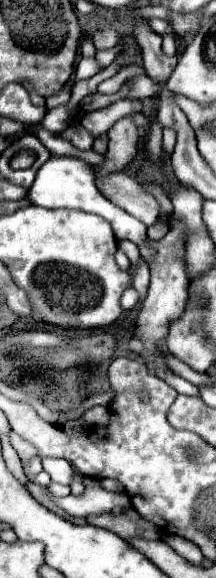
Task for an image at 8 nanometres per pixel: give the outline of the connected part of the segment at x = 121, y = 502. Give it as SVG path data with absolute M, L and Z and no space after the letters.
M84 480L84 494L74 498L72 494L66 498L54 498L54 502L66 510L70 516L90 516L90 514L106 514L112 512L114 508L128 508L130 498L126 494L112 494L104 492L98 486L98 480Z

